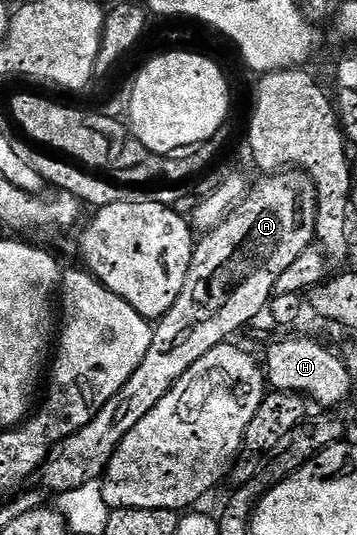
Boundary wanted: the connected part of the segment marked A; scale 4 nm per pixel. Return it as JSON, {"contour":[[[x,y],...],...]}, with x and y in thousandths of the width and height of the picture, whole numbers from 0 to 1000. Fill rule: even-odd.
{"contour":[[[821,314],[787,320],[773,325],[745,325],[723,342],[697,350],[695,361],[633,409],[599,430],[569,436],[560,450],[546,458],[538,493],[527,501],[527,523],[515,523],[515,546],[493,561],[493,568],[459,593],[440,596],[431,609],[431,634],[415,649],[415,662],[359,703],[347,725],[269,770],[269,778],[224,807],[190,815],[157,837],[146,837],[140,850],[129,854],[129,865],[118,869],[112,880],[115,907],[140,918],[143,925],[165,927],[174,921],[199,920],[204,914],[227,912],[252,899],[277,899],[297,884],[297,869],[314,860],[325,837],[459,748],[459,740],[487,714],[560,673],[560,665],[583,665],[594,650],[625,645],[653,628],[664,617],[678,617],[754,564],[770,555],[768,540],[773,523],[796,510],[826,486],[866,460],[882,458],[885,447],[885,389],[891,387],[891,368],[880,338]]]}

